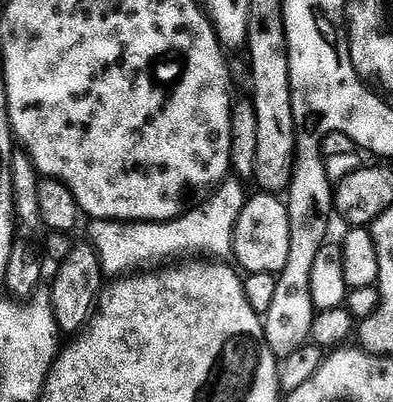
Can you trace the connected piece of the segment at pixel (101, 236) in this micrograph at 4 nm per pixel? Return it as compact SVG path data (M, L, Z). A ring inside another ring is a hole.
M225 180L207 200L187 210L183 217L175 217L173 221L125 223L93 220L90 244L100 257L101 270L107 276L109 273L110 278L116 279L121 275L131 274L131 269L152 265L155 261L166 260L167 257L180 257L183 253L209 253L212 259L227 258L232 251L236 220L246 200L243 188L245 186L239 180Z

